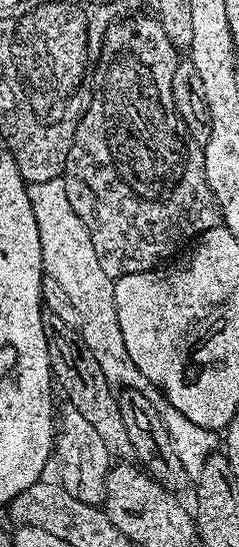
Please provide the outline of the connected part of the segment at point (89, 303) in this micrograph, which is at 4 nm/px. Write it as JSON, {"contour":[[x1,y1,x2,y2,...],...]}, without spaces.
{"contour":[[63,179,28,184,27,193,29,194,29,206,33,206,33,218,37,218,37,234,40,238,41,262,43,263,44,273,49,278,53,278,53,282,58,282,62,292,69,297,69,302,73,302,73,310,77,310,79,315,81,335,85,346,89,346,89,350,93,350,93,358,97,358,97,363,101,365,105,378,112,386,119,390,132,388,138,392,147,393,149,402,153,402,153,406,161,414,161,418,165,422,169,442,173,442,173,451,177,453,177,459,180,460,181,466,185,466,188,477,198,477,201,466,205,466,205,462,210,456,216,455,218,448,215,447,218,444,220,447,221,444,220,433,189,422,189,418,185,418,185,414,181,414,179,410,174,408,163,397,162,392,152,390,153,385,137,370,137,366,133,366,133,362,125,350,121,330,117,326,117,310,115,309,115,299,113,298,115,280,109,274,105,274,105,270,101,270,101,262,97,262,97,254,93,251,93,242,89,239,89,230,85,230,81,218,77,218,77,214,74,213,73,206,69,206,69,198,65,194,65,182]]}

